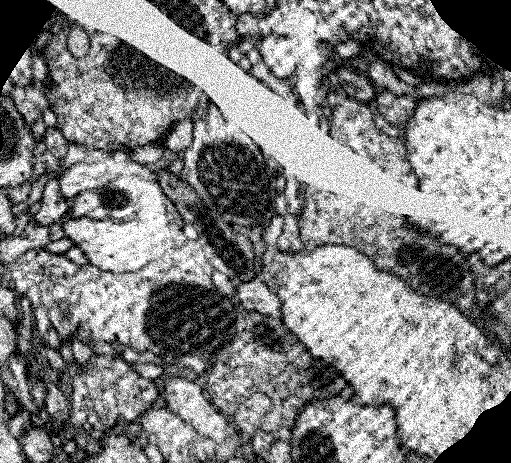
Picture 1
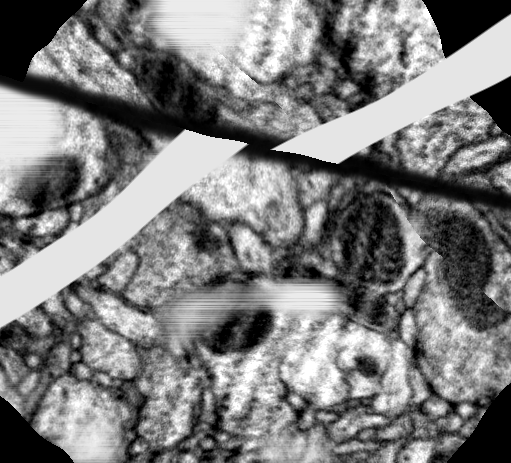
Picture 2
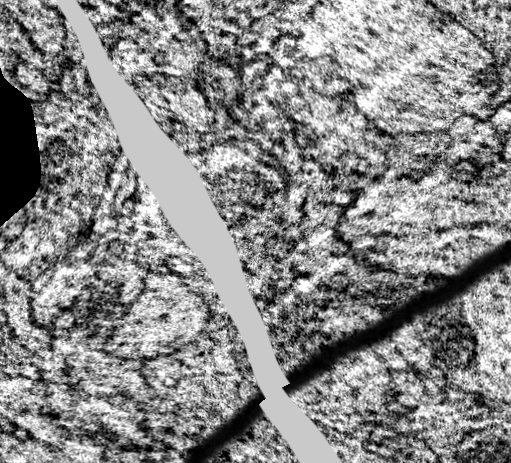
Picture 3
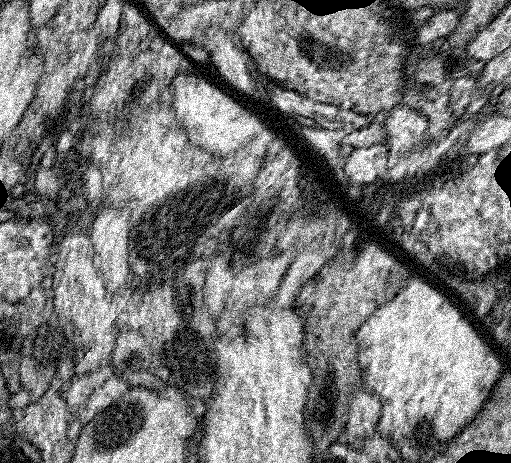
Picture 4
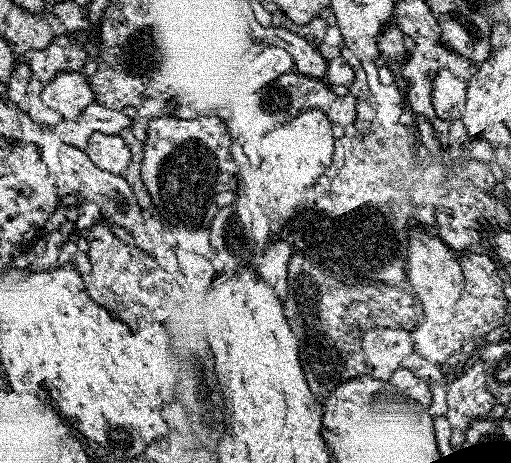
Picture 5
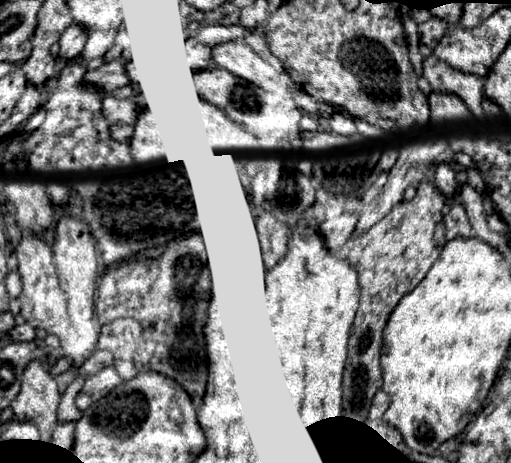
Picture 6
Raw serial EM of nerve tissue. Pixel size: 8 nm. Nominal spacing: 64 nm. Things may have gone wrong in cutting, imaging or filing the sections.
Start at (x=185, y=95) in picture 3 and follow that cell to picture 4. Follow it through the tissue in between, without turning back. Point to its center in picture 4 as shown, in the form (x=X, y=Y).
(x=365, y=165)

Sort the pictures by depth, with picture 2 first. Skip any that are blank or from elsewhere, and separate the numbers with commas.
2, 1, 6, 5, 3, 4

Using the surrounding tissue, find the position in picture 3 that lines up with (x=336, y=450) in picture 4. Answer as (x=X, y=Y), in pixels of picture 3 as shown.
(x=509, y=154)

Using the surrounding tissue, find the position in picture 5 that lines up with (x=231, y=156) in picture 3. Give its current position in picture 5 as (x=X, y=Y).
(x=150, y=176)

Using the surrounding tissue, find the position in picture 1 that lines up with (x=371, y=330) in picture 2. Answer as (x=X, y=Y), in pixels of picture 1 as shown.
(x=155, y=192)

